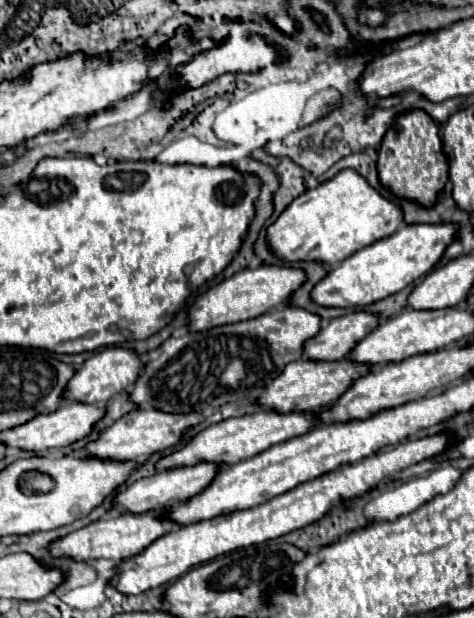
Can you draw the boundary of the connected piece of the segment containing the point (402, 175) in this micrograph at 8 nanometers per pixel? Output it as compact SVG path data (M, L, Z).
M412 110L398 118L382 140L378 154L378 178L386 190L398 198L412 200L424 208L440 196L448 182L448 164L442 154L442 140L436 122L422 110Z

